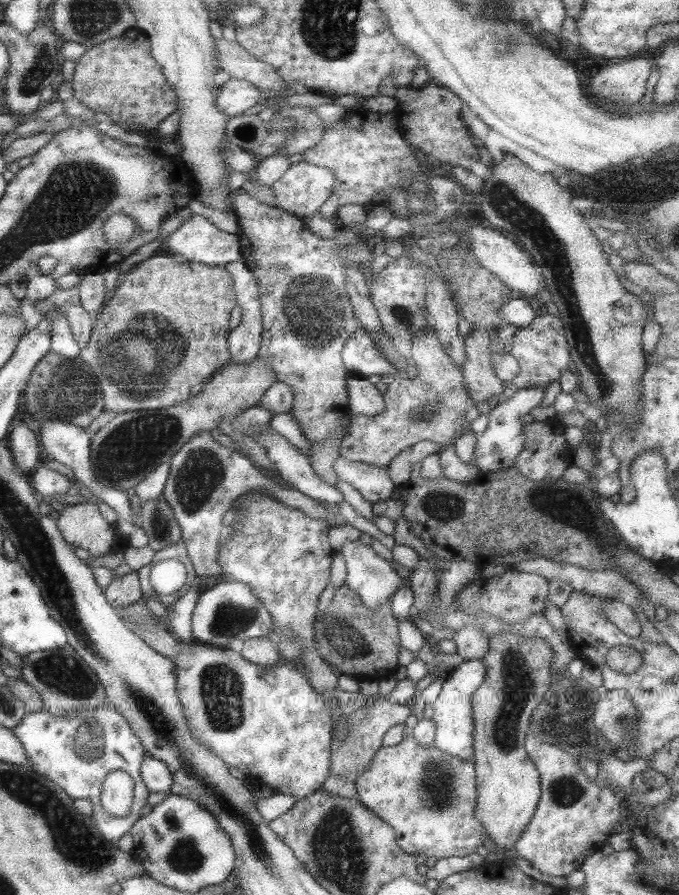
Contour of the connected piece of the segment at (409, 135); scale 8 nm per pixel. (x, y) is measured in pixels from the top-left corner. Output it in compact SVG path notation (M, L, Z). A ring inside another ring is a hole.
M428 81L419 88L397 88L393 97L397 99L397 128L402 138L423 152L429 160L437 165L457 165L467 170L478 162L476 147L459 114L462 102L453 92Z

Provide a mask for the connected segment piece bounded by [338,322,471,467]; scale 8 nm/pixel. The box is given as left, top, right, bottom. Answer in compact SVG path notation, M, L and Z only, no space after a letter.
M428 322L423 327L423 336L411 337L409 356L406 358L409 364L407 373L398 375L382 394L383 411L372 418L351 416L352 421L341 438L339 457L371 466L387 467L394 456L416 442L431 441L437 445L438 451L449 441L451 444L455 442L455 431L460 426L462 414L471 405L471 399L463 385L461 369L445 353Z

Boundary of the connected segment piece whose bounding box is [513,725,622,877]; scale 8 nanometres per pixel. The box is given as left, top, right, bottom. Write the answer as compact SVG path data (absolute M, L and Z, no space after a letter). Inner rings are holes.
M535 725L529 727L529 733L525 735L525 753L534 765L539 776L540 795L533 810L533 816L521 836L514 842L513 848L516 854L525 858L535 870L547 876L567 876L570 872L580 870L581 863L593 852L601 849L608 840L613 830L613 824L619 818L621 810L621 795L613 792L609 787L599 787L588 778L579 768L577 758L567 754L557 745L541 742L537 735Z

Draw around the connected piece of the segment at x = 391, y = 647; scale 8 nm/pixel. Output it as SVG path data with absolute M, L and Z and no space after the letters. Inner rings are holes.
M345 586L335 592L325 610L314 622L314 642L320 658L340 675L362 681L376 681L393 676L398 667L398 622L391 615L389 602L377 608L365 608L357 594Z

